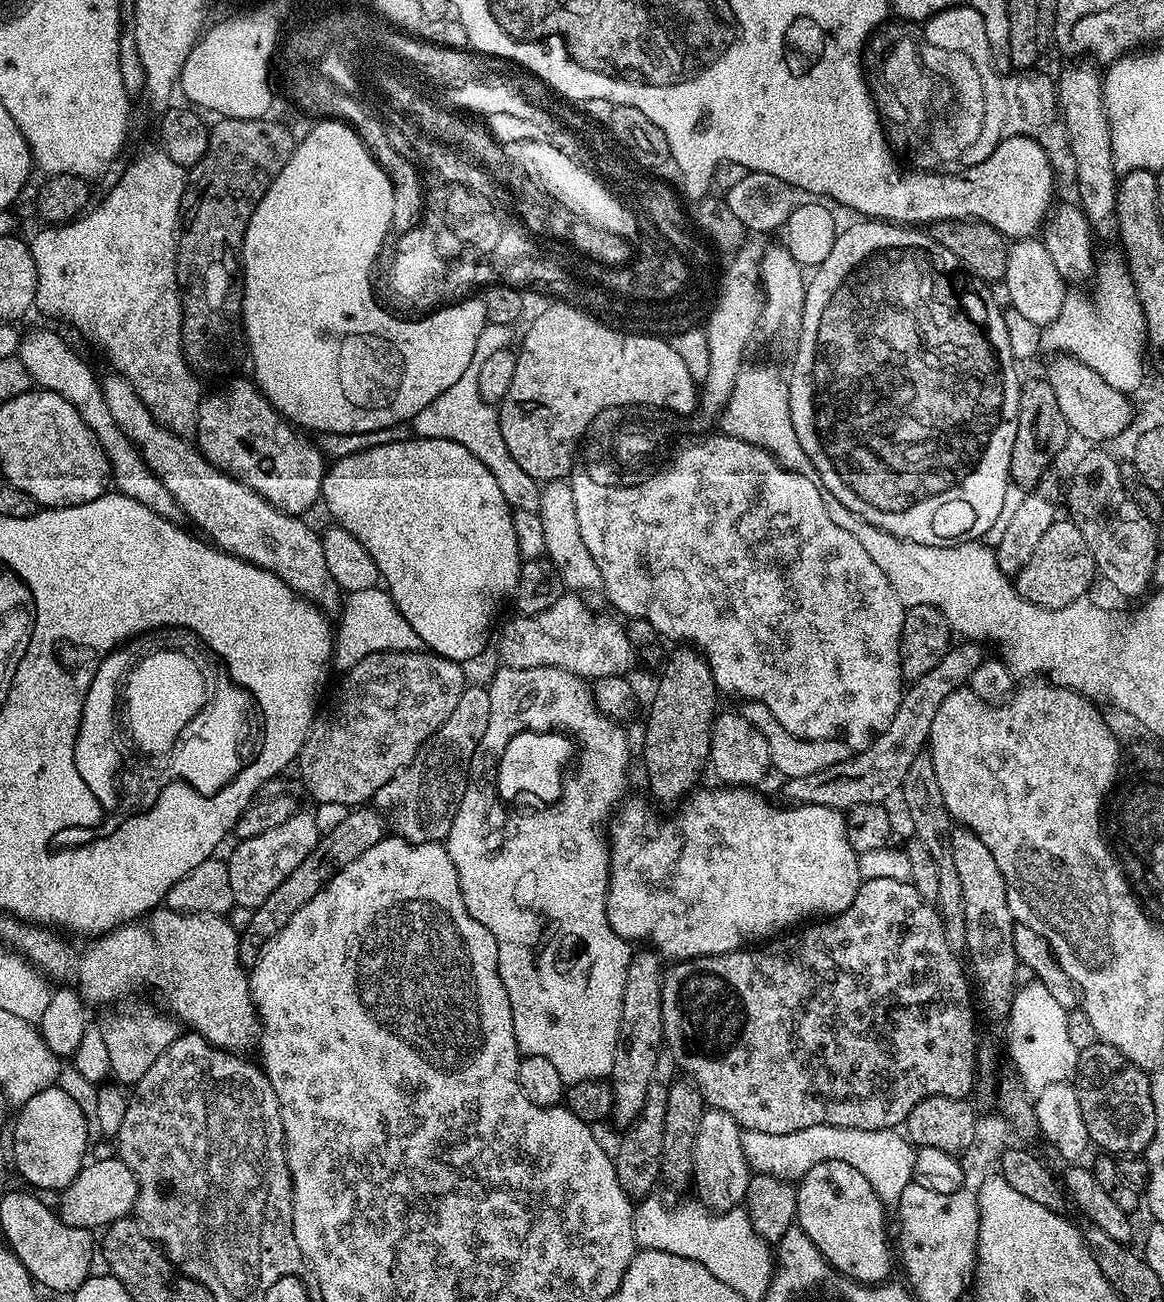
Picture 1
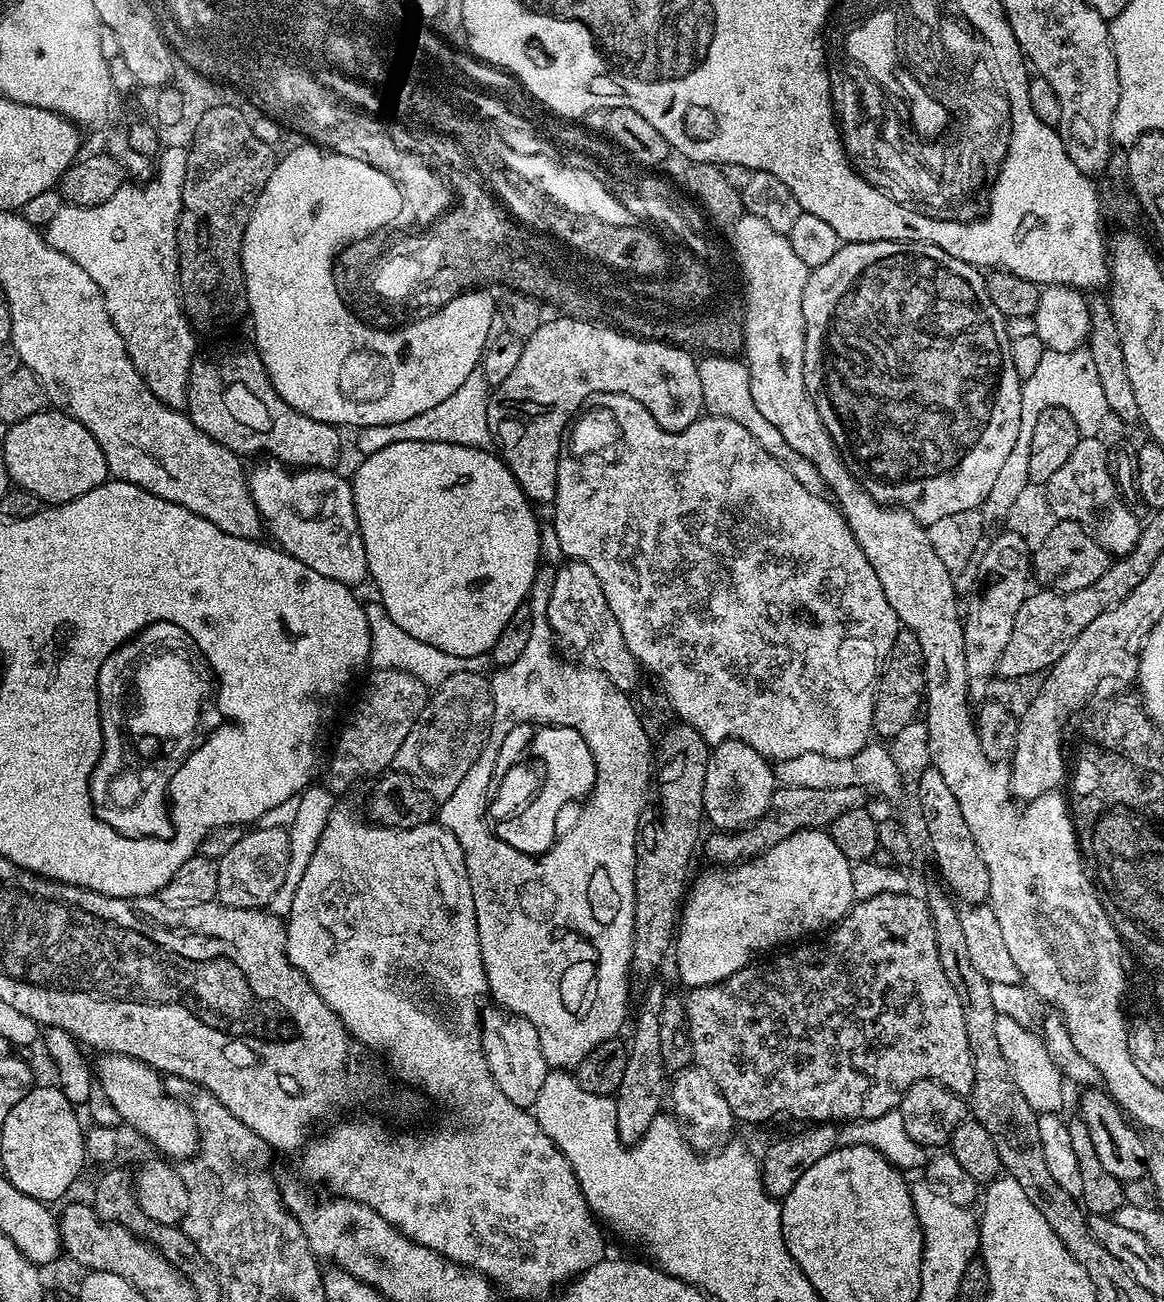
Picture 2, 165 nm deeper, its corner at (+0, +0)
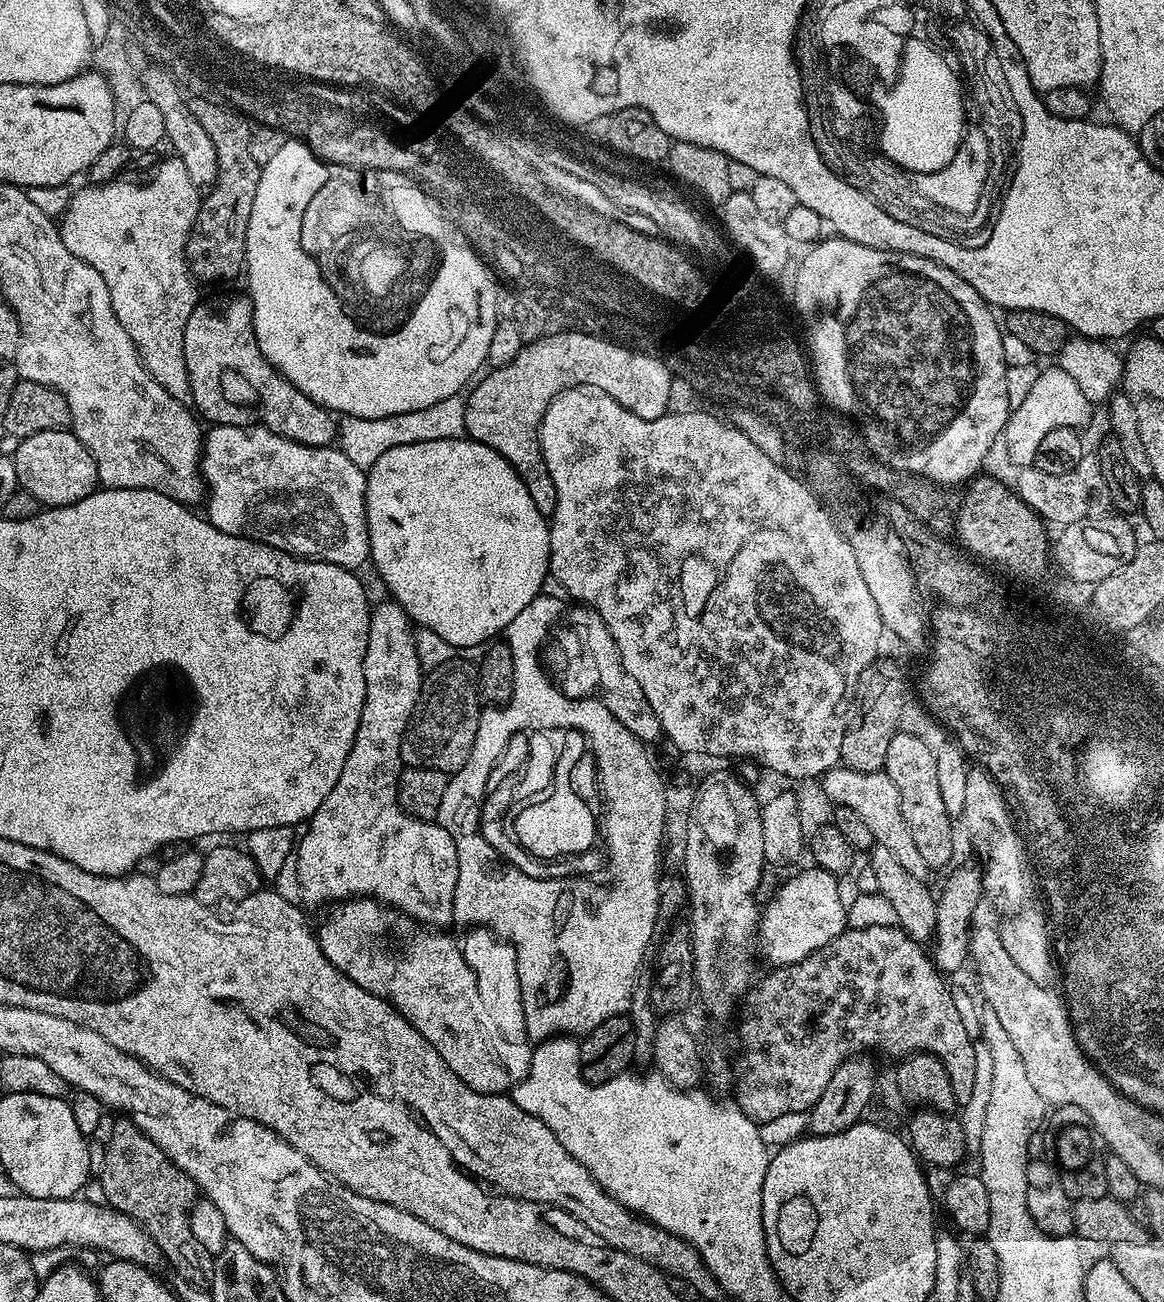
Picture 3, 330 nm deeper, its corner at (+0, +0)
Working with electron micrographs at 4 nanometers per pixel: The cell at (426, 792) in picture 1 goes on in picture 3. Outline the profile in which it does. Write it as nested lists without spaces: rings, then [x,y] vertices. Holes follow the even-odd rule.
[[[458,658],[443,662],[425,675],[420,701],[408,719],[408,728],[400,743],[401,761],[410,768],[429,768],[449,774],[457,772],[466,758],[470,758],[481,711],[477,665]]]

